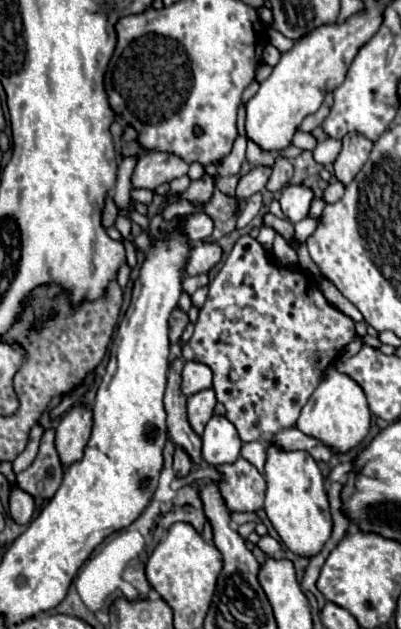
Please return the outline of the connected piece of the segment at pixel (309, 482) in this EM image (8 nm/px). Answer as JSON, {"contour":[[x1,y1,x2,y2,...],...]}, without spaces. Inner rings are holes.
{"contour":[[274,443,266,445,266,501,264,511,288,549,302,557,312,557,330,539,332,519,324,491,324,477,318,463,306,451,286,451]]}

